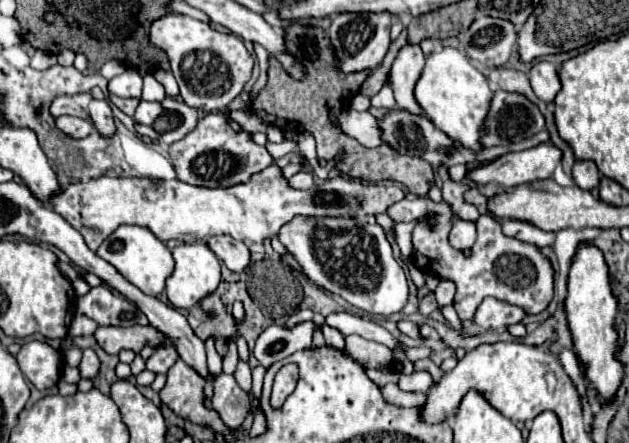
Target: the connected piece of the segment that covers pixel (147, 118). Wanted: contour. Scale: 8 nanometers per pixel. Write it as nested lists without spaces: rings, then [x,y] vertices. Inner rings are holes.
[[[143,101],[135,115],[133,115],[133,121],[135,123],[141,123],[141,125],[153,125],[153,121],[163,113],[163,105],[161,103],[149,103],[149,101]]]

